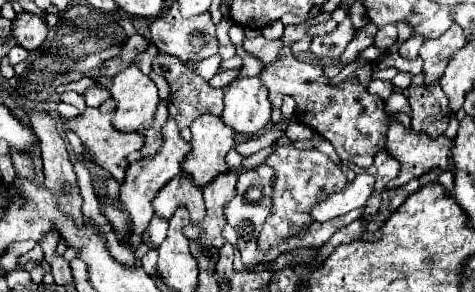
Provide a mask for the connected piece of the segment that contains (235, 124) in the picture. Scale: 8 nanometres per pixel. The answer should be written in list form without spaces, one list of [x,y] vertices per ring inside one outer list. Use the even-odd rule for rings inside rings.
[[[260,77],[236,79],[224,89],[224,113],[222,121],[236,133],[256,137],[270,121],[268,91]]]

